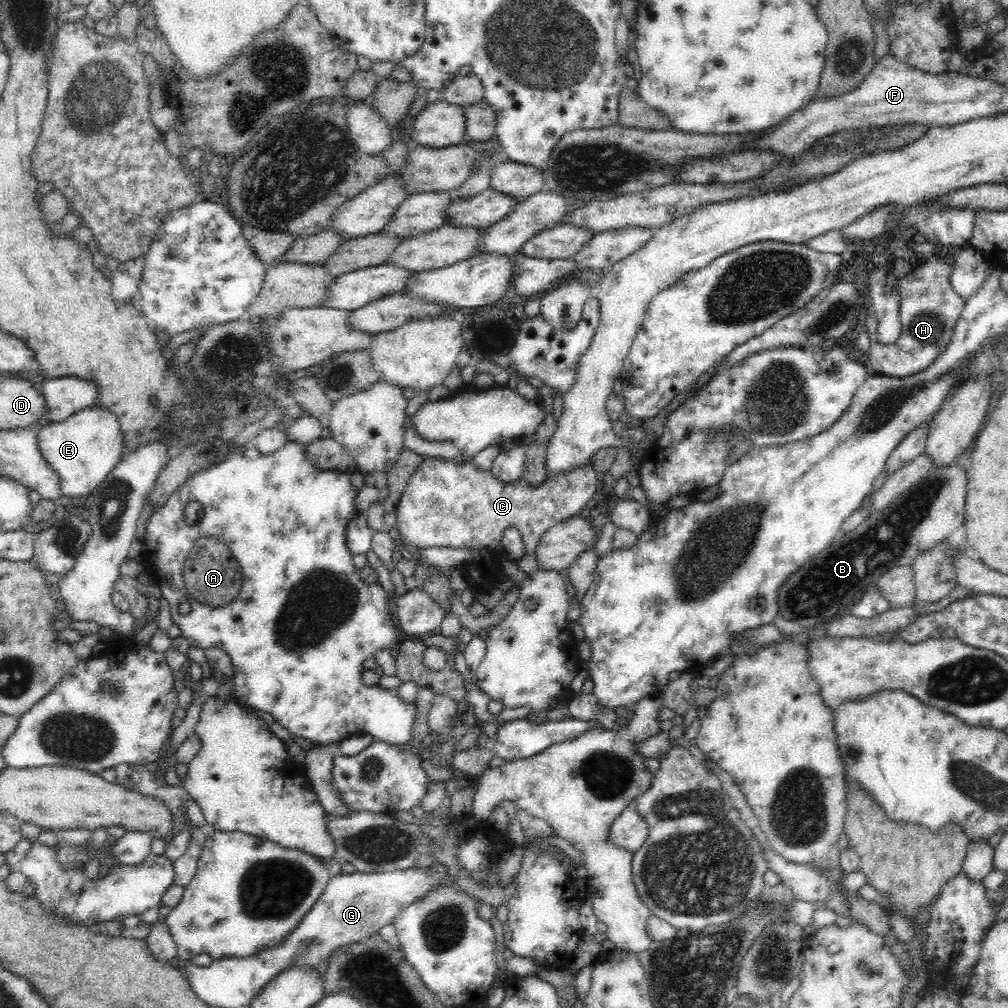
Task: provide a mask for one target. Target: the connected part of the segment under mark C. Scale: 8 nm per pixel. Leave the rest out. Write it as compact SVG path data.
M422 456L422 461L414 468L401 493L395 513L397 514L396 529L405 544L413 544L419 549L431 546L468 549L470 558L465 560L465 564L461 565L460 569L466 571L469 587L473 586L473 590L478 590L486 587L493 588L497 578L504 572L498 558L504 556L502 537L506 529L516 528L523 541L524 554L534 555L543 534L546 534L556 523L579 515L580 510L589 505L592 498L596 496L598 482L597 472L589 462L568 472L547 474L546 479L535 486L525 478L520 478L516 482L500 482L492 474L491 469L480 469L472 459L462 456L460 461L452 461Z

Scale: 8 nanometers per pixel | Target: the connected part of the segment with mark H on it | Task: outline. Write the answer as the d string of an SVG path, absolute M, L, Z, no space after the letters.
M938 255L927 259L899 280L901 337L894 343L882 345L876 336L876 317L867 316L866 332L871 342L868 355L870 368L876 374L904 378L926 370L948 346L953 328L965 308L965 301L956 294L949 281L951 263Z

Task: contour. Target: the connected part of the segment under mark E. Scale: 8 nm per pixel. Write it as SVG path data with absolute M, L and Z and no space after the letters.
M100 406L79 410L62 422L43 425L37 439L44 461L60 477L63 496L70 499L91 493L114 470L126 453L118 417Z

